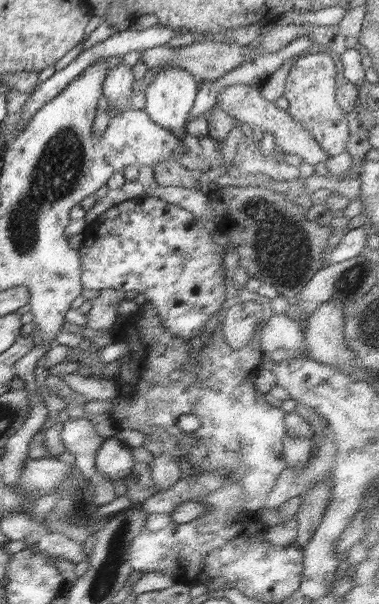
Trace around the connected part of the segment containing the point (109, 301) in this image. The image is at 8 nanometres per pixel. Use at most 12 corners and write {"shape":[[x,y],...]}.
{"shape":[[102,289],[92,299],[86,327],[111,331],[128,296]]}

